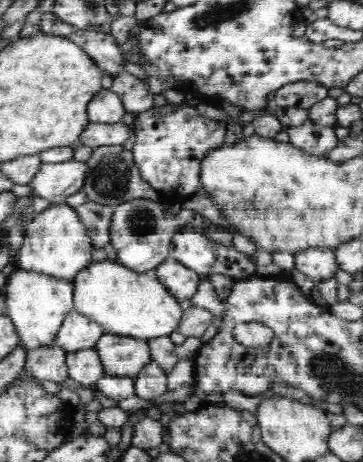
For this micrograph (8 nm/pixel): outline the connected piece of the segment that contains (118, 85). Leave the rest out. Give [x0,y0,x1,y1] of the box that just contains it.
[110,70,154,114]

